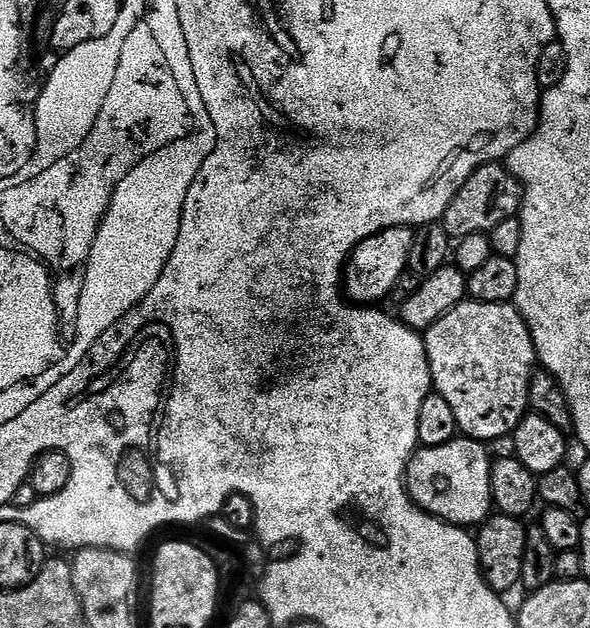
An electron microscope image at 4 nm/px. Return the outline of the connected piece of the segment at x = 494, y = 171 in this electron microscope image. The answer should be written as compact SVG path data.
M494 162L476 168L467 182L451 198L443 217L443 227L450 238L467 234L490 233L499 222L514 219L521 211L523 189L520 182L509 173L504 163Z

